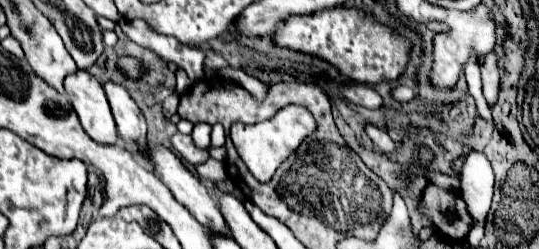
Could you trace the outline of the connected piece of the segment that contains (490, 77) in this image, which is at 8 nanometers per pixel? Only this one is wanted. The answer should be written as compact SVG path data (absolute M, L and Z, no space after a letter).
M489 53L478 58L480 73L482 73L482 93L490 107L498 101L498 83L500 83L500 71L496 54Z

